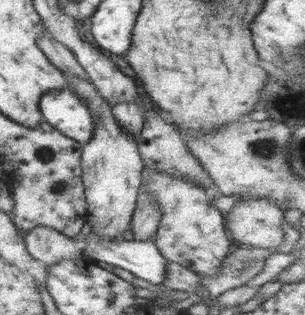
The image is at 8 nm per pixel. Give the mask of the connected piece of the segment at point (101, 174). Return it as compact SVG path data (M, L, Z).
M63 73L68 87L83 102L87 102L95 121L95 131L91 141L82 144L81 169L82 182L85 186L87 222L92 224L92 231L104 238L123 239L123 233L130 229L140 193L144 161L139 151L139 141L123 133L115 119L112 107L103 101L93 82Z

